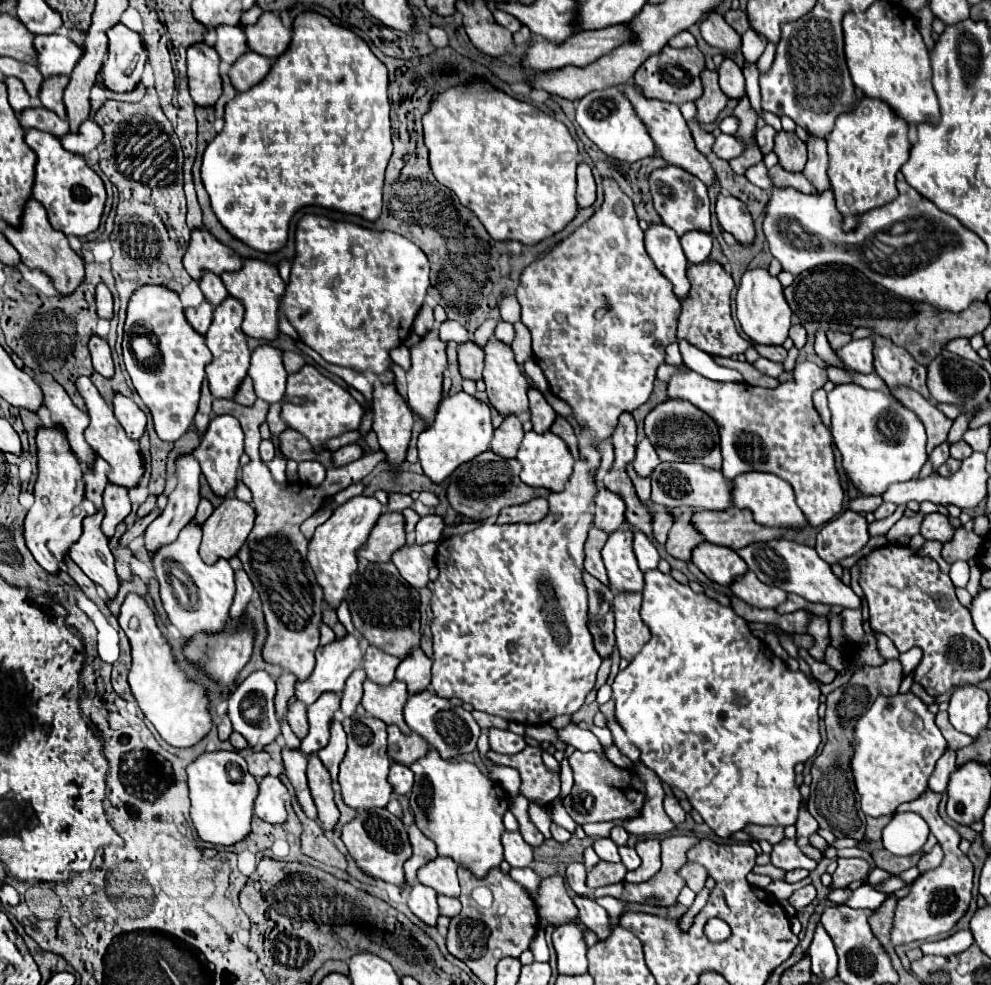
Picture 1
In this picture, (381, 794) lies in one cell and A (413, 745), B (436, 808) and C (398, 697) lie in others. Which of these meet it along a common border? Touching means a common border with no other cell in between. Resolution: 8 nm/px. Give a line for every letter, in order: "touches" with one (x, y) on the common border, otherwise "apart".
A: touches (386, 745)
B: apart
C: touches (378, 719)

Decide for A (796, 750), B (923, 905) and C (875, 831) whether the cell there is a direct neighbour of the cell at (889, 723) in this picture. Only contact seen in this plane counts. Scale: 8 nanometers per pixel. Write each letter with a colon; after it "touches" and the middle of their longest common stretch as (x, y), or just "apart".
A: apart
B: touches (910, 800)
C: touches (879, 816)

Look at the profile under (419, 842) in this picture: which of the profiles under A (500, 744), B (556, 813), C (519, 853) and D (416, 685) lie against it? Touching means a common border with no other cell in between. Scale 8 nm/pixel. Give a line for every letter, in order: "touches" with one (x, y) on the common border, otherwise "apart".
A: apart
B: apart
C: apart
D: apart

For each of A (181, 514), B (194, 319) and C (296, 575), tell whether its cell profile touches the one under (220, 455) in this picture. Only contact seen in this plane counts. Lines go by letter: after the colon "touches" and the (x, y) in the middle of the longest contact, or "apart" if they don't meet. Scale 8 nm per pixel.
A: touches (198, 461)
B: apart
C: touches (239, 424)

